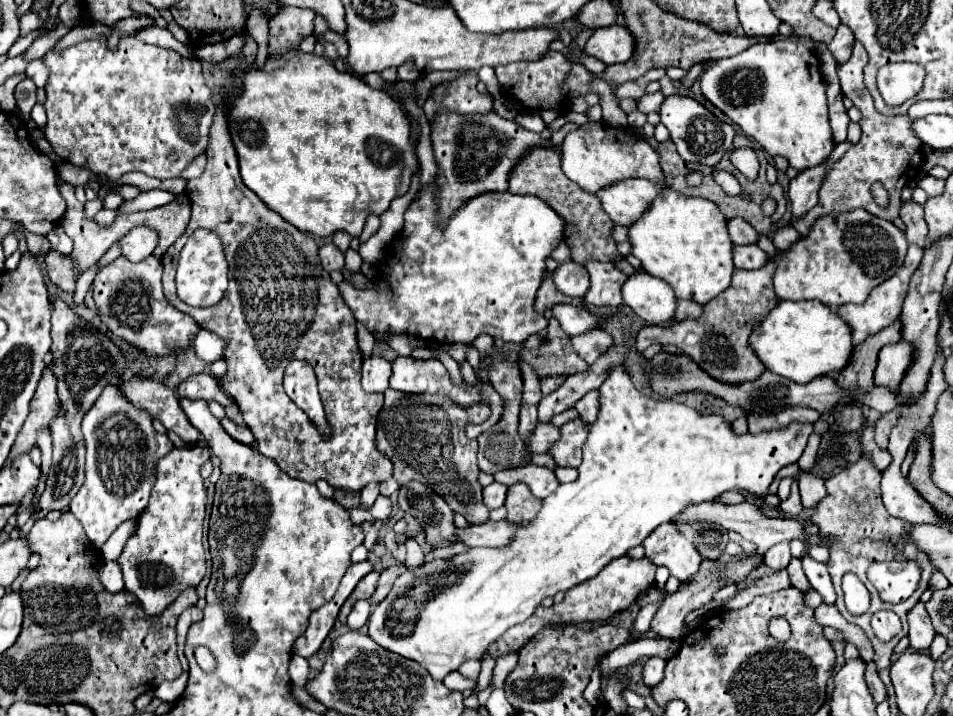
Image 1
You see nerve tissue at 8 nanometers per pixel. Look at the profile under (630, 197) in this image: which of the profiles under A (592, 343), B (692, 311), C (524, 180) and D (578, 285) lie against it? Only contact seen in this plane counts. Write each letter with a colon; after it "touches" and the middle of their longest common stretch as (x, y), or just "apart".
A: apart
B: apart
C: touches (604, 209)
D: apart

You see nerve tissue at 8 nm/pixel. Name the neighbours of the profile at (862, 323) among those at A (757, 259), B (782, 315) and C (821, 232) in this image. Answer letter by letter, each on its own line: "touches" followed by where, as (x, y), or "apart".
A: apart
B: touches (848, 324)
C: touches (879, 284)

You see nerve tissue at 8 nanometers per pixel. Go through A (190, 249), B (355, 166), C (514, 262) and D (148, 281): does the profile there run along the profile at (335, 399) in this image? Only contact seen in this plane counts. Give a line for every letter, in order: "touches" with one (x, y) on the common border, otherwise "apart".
A: touches (177, 266)
B: touches (251, 189)
C: touches (346, 303)
D: touches (171, 303)

